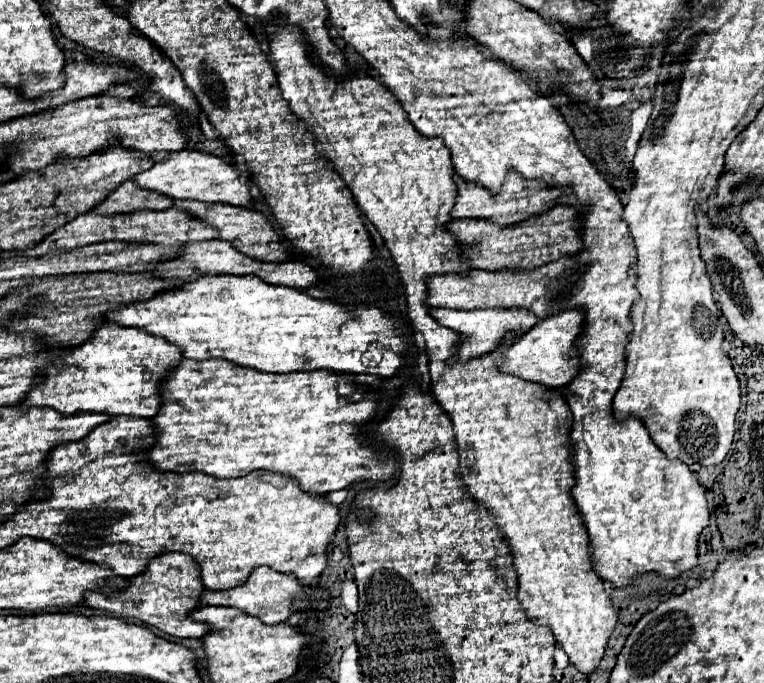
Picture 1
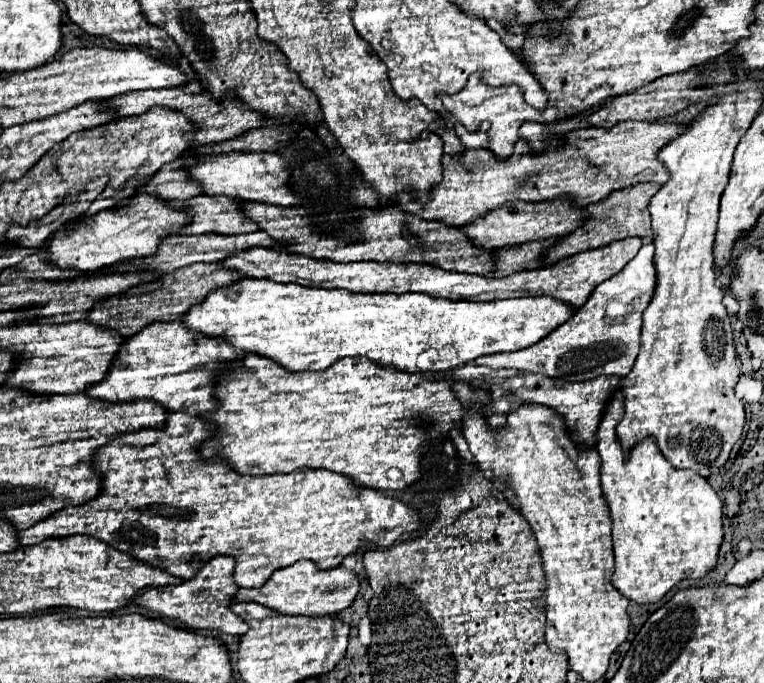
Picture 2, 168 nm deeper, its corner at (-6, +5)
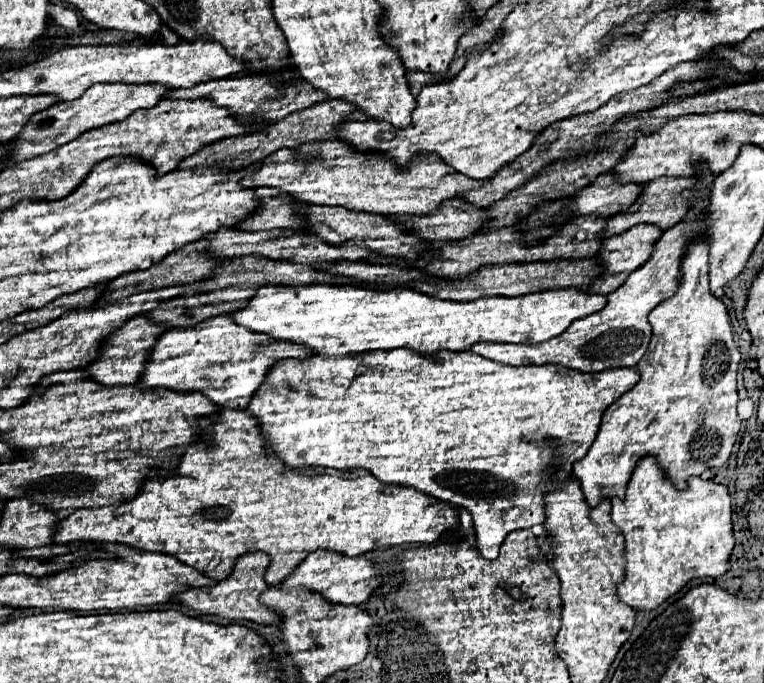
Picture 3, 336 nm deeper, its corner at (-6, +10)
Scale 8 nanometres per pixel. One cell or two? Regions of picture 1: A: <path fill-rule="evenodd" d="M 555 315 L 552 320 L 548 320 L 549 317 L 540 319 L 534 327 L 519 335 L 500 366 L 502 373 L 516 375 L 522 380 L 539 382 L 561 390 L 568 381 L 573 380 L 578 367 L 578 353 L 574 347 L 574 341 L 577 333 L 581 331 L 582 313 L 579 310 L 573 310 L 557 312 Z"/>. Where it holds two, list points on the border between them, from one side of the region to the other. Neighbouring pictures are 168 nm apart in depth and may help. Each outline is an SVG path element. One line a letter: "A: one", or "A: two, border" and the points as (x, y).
A: one

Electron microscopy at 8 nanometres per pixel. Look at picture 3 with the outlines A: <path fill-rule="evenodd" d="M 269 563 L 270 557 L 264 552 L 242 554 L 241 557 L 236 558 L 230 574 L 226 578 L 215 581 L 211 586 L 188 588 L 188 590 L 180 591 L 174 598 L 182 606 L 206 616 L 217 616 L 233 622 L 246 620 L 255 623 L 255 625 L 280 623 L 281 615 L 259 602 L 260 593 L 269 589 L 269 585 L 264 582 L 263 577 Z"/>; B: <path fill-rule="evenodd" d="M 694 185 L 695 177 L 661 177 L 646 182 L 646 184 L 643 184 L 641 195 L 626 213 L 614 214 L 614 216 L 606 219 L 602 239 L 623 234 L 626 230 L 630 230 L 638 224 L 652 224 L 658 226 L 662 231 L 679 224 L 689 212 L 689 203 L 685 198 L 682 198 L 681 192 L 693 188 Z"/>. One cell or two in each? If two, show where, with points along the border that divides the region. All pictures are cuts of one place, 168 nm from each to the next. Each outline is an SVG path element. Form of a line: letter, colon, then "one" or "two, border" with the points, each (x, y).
A: one
B: one

